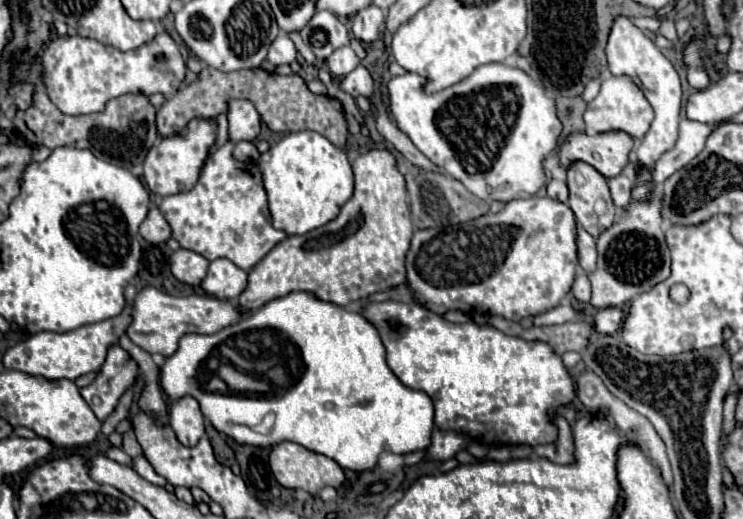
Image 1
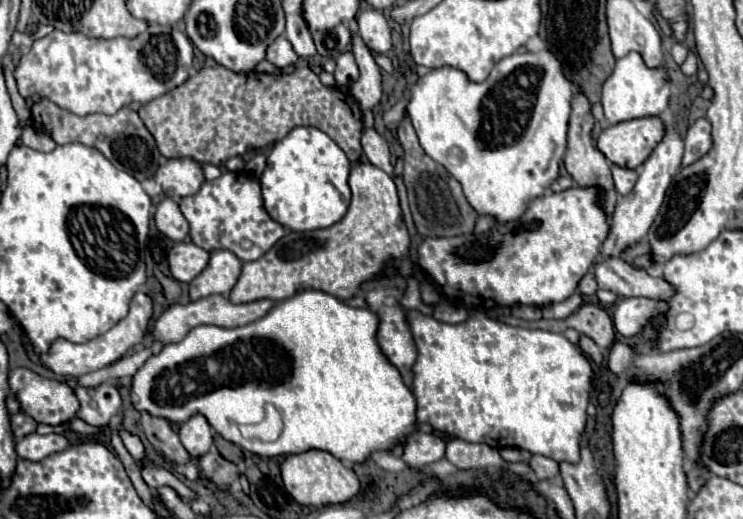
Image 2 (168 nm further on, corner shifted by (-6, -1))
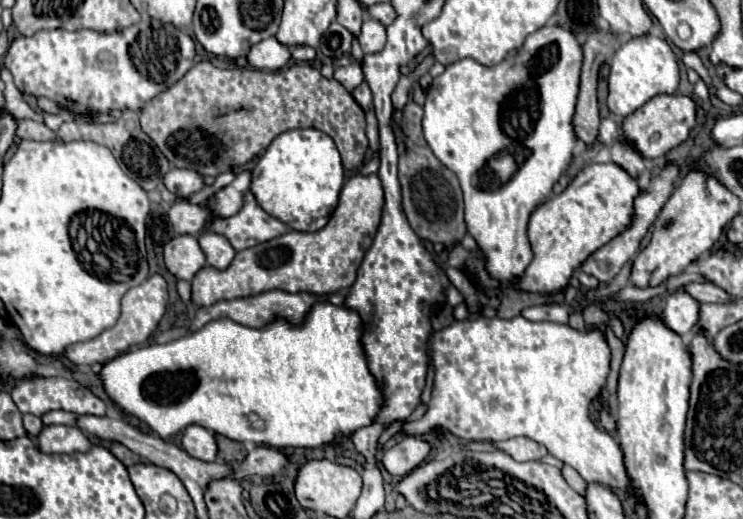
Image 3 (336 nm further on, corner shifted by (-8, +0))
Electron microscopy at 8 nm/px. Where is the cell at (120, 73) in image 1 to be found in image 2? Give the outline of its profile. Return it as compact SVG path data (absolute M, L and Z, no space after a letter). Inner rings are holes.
M150 23L150 27L136 39L92 39L84 33L52 31L36 39L26 55L22 55L14 77L24 99L44 95L62 109L76 115L104 113L112 115L120 107L134 101L148 103L166 95L190 77L194 47L186 33L170 27Z

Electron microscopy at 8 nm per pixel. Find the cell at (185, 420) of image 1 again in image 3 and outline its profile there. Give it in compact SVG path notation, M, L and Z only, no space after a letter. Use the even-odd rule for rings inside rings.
M188 426L182 436L182 446L190 456L200 458L204 462L214 462L218 456L214 436L202 426Z

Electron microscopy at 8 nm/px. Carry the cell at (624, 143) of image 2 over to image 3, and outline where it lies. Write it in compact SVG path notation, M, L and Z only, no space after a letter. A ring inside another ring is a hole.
M662 94L654 96L654 100L648 100L642 108L638 108L638 112L634 112L634 116L628 116L624 120L622 138L632 142L644 158L660 158L674 146L682 144L694 126L696 126L696 102L692 100L692 96Z

